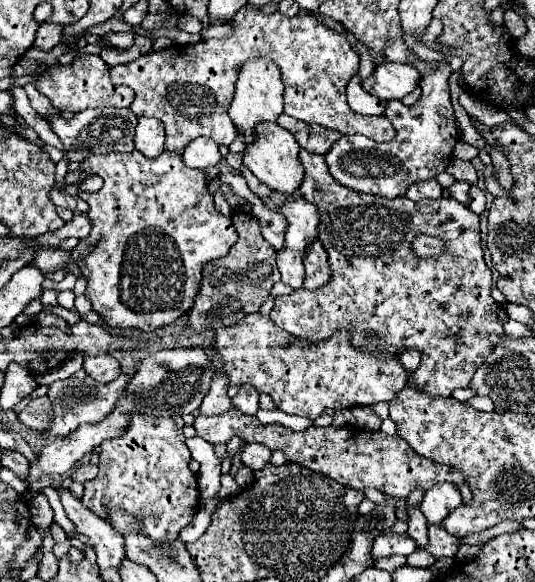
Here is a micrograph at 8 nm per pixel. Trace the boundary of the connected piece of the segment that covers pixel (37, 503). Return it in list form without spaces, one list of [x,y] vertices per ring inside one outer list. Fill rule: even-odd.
[[[33,498],[31,500],[31,518],[33,518],[33,526],[37,526],[37,528],[51,526],[53,510],[51,510],[47,498]]]

